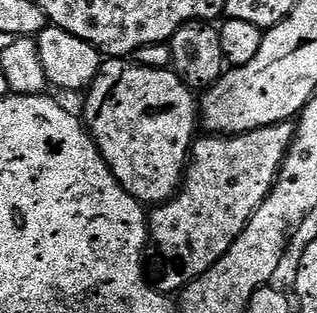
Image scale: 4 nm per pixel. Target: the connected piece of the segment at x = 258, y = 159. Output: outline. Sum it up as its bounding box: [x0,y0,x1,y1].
[147,121,294,296]

